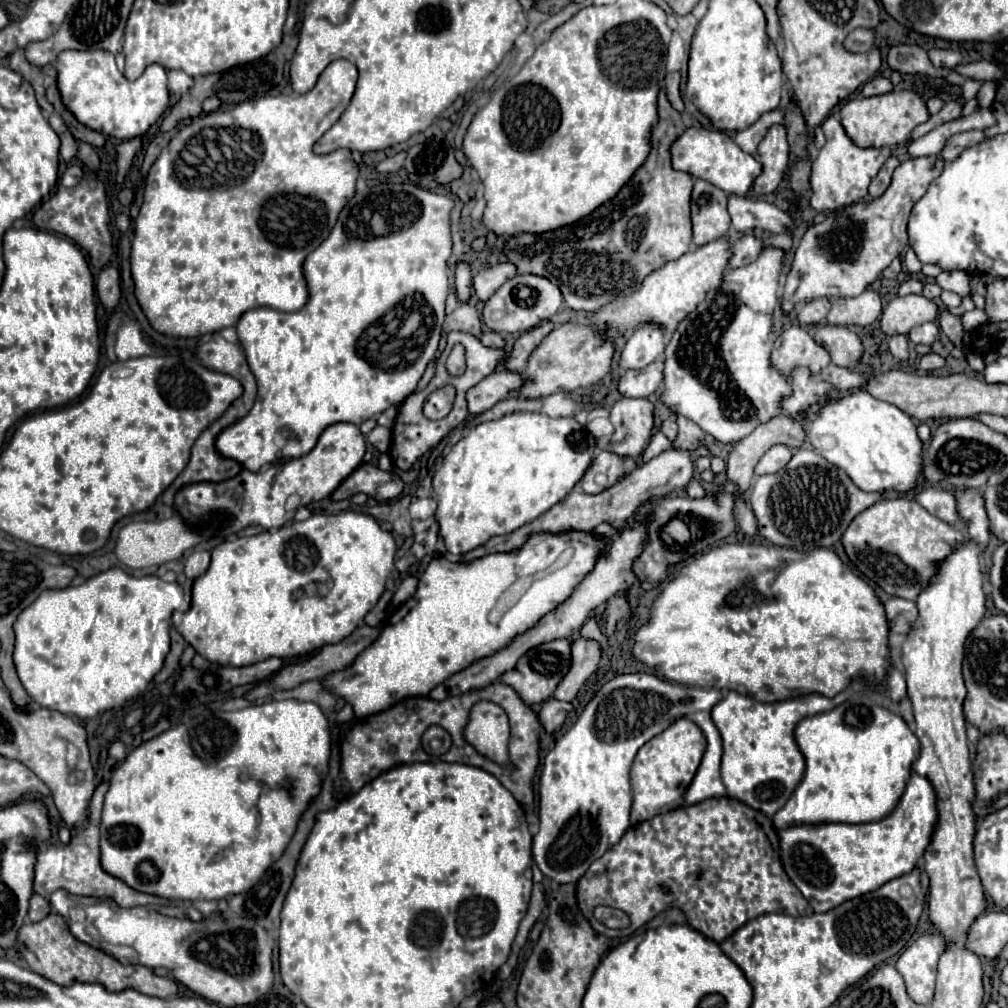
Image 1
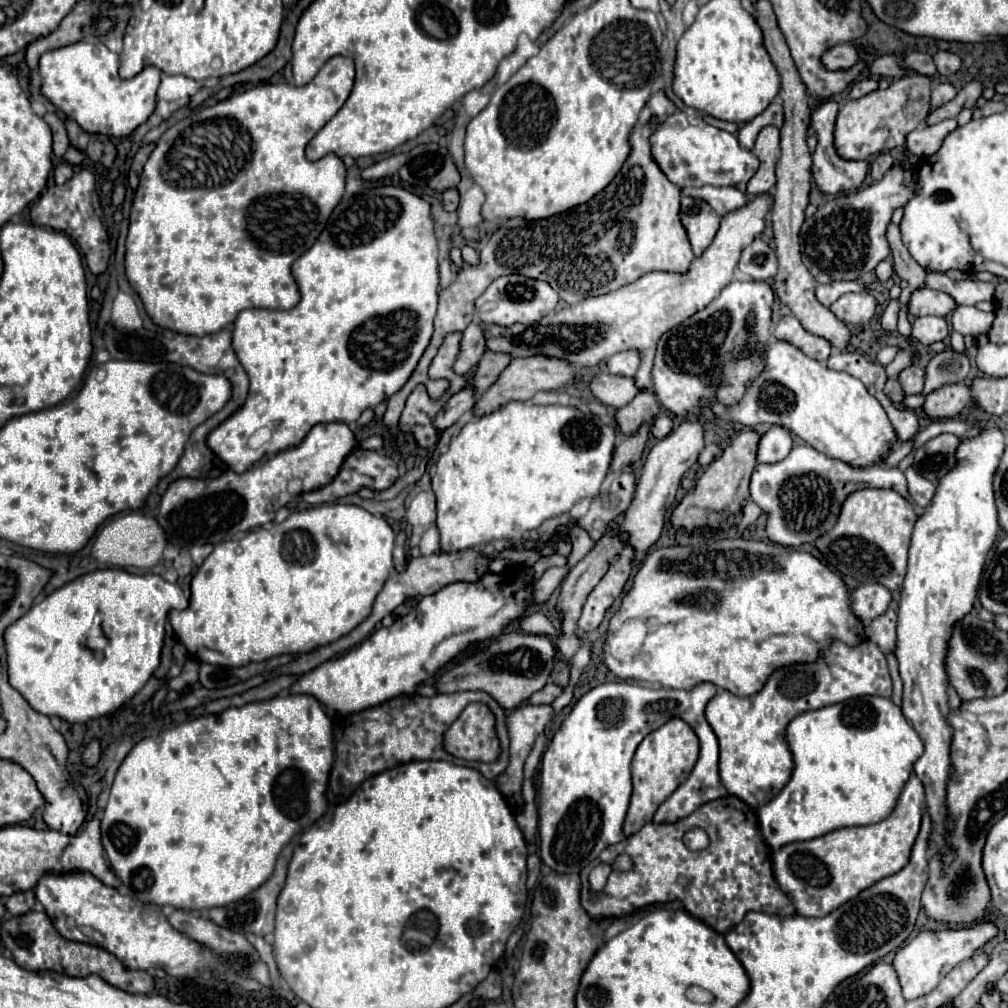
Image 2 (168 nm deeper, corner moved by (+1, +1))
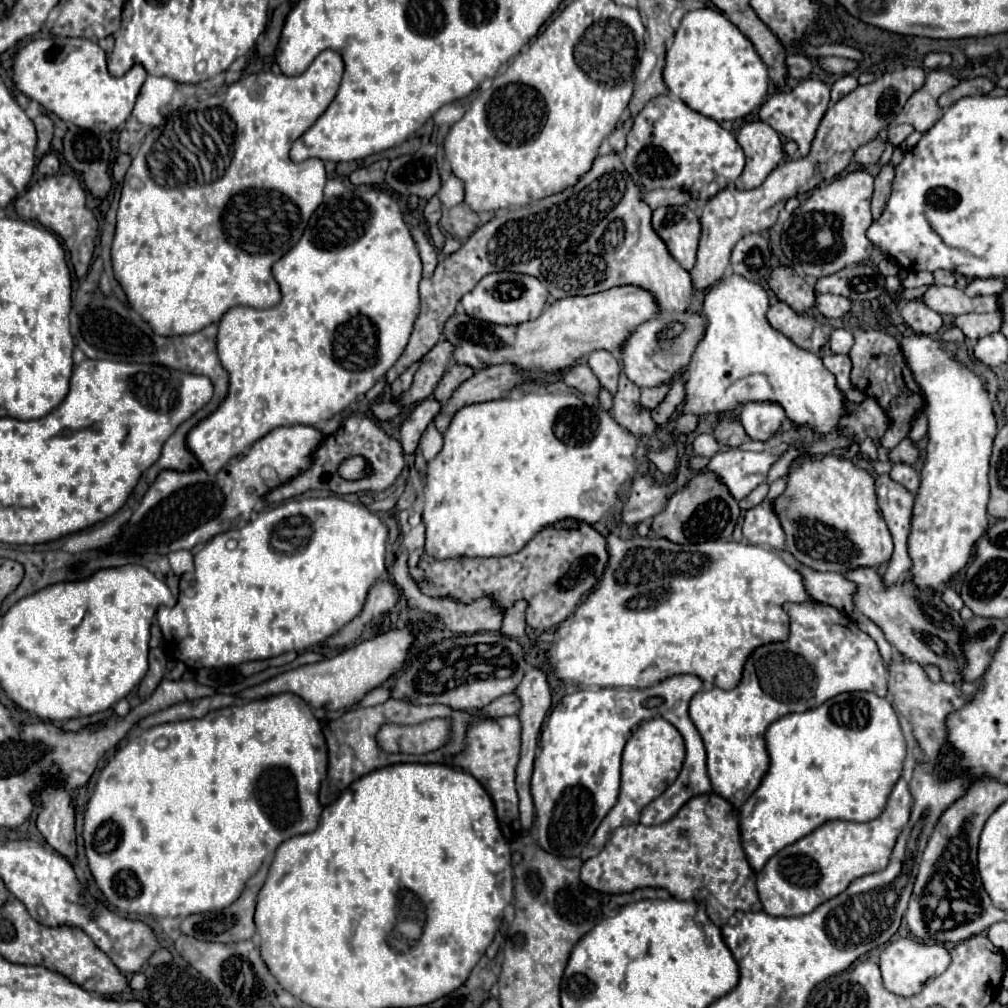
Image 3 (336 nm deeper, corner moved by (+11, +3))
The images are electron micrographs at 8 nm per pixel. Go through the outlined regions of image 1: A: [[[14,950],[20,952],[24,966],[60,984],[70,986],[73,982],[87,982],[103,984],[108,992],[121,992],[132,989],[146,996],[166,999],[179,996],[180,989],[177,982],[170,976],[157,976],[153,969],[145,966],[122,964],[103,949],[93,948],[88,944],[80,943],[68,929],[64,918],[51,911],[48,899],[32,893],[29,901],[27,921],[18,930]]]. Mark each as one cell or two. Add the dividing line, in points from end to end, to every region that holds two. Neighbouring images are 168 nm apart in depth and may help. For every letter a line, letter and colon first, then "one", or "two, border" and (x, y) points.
A: two, border (51, 911), (42, 919), (33, 922), (27, 921)

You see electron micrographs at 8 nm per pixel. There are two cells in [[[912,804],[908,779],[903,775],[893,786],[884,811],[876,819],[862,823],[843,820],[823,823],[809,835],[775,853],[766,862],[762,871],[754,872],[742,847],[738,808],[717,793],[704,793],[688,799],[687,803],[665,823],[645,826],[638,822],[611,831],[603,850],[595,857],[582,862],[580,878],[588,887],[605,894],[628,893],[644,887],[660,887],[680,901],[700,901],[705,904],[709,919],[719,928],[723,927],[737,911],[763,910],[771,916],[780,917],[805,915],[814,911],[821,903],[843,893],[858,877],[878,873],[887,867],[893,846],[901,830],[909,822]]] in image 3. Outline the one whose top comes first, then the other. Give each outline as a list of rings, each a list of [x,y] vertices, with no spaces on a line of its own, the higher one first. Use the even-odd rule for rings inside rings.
[[[903,775],[893,786],[884,811],[876,819],[862,823],[828,821],[775,853],[763,870],[756,872],[756,888],[762,910],[771,916],[805,915],[843,893],[858,877],[883,871],[889,864],[901,830],[909,822],[912,804],[908,779]]]
[[[714,792],[688,799],[669,821],[660,825],[645,826],[638,822],[617,827],[609,834],[603,850],[582,862],[580,878],[588,887],[605,894],[660,887],[680,901],[700,901],[705,904],[709,919],[719,928],[737,911],[762,911],[756,888],[756,872],[751,868],[742,847],[739,810]]]

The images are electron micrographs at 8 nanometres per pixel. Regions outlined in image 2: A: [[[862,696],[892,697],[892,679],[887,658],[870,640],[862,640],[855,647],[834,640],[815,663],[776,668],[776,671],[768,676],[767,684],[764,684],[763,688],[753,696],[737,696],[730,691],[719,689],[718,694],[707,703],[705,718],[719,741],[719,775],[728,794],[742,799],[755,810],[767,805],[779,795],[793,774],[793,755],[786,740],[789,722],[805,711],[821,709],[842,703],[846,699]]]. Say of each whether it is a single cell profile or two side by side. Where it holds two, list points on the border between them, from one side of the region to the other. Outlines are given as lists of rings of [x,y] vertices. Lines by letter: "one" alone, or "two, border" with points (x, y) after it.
A: one

